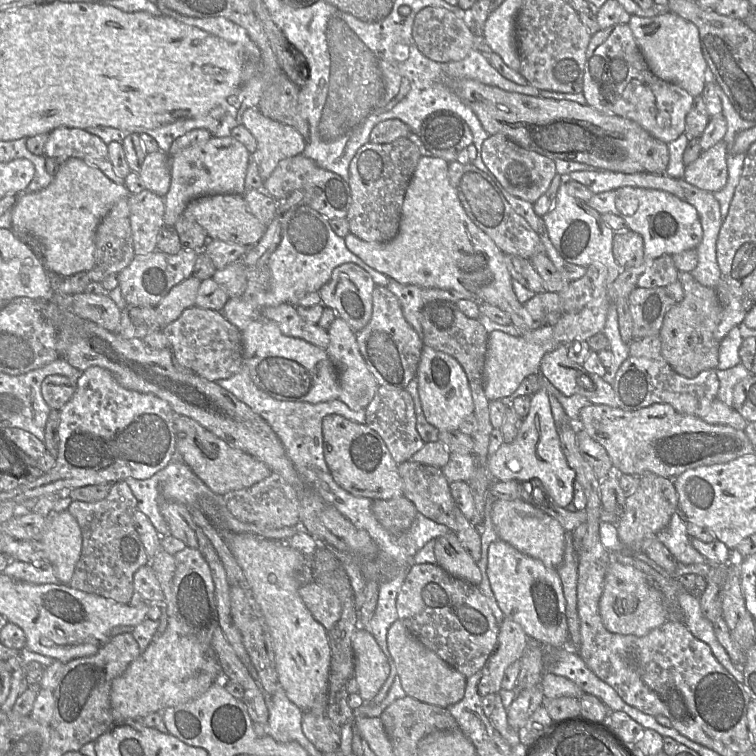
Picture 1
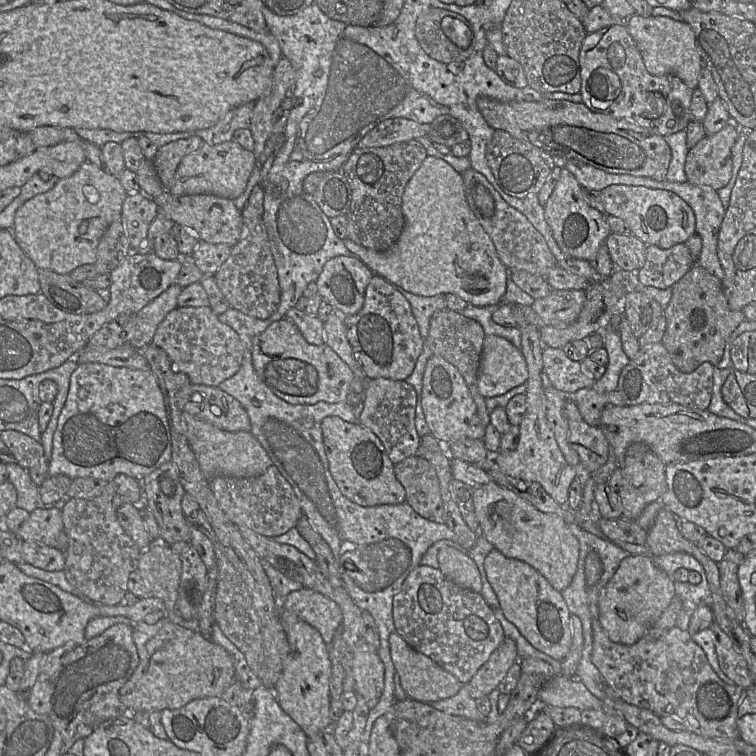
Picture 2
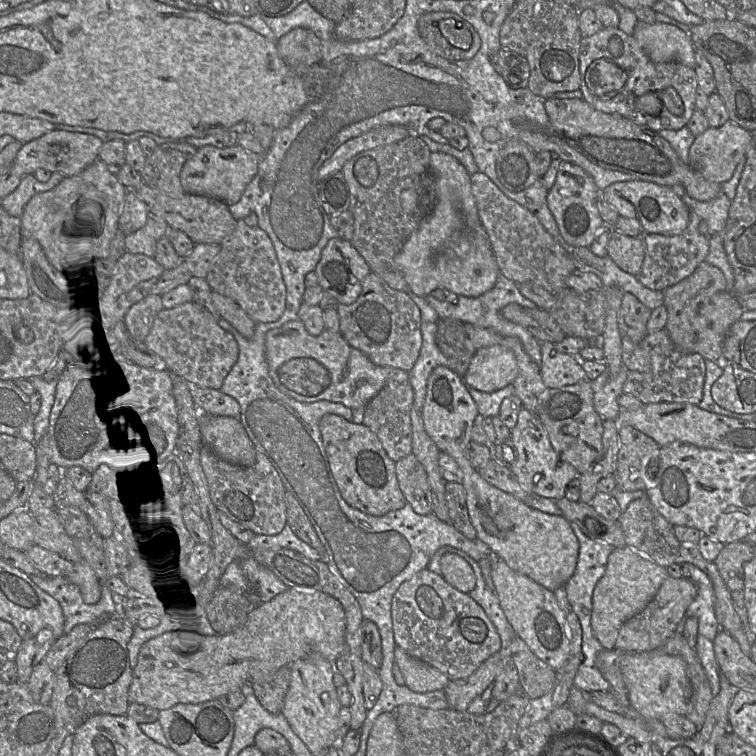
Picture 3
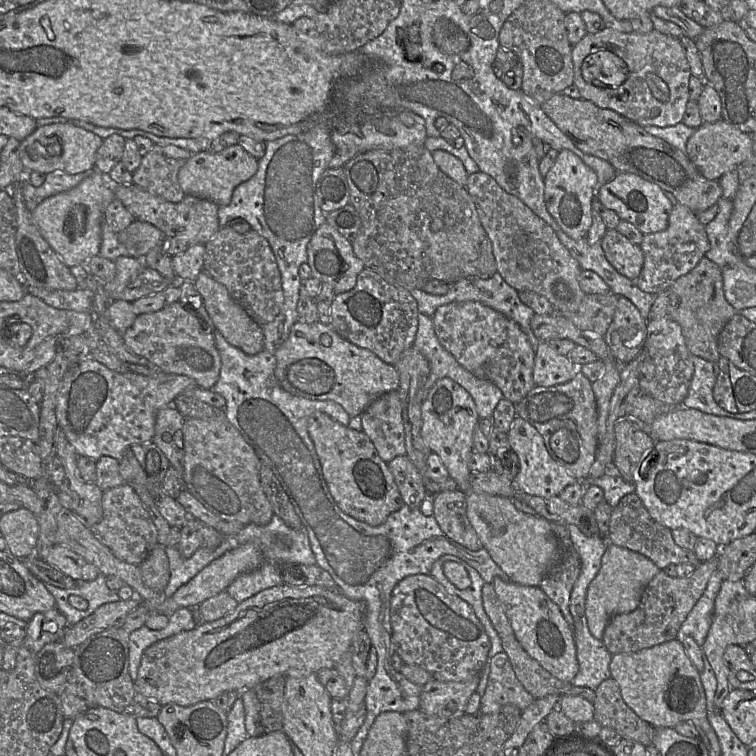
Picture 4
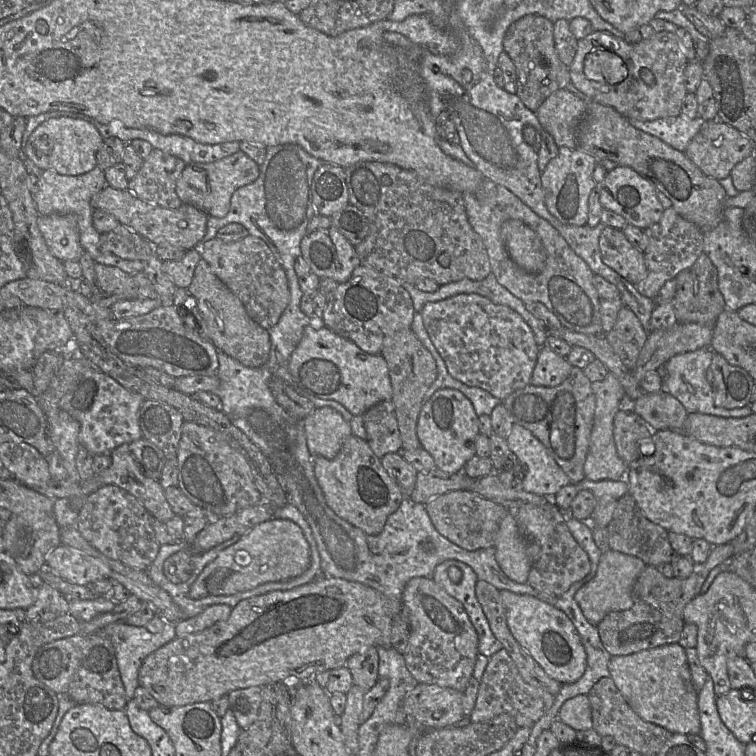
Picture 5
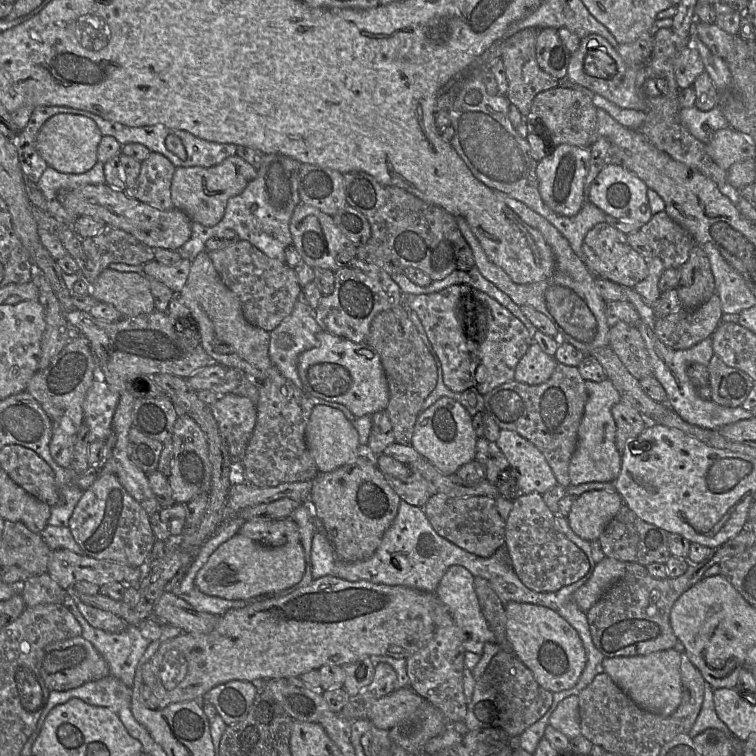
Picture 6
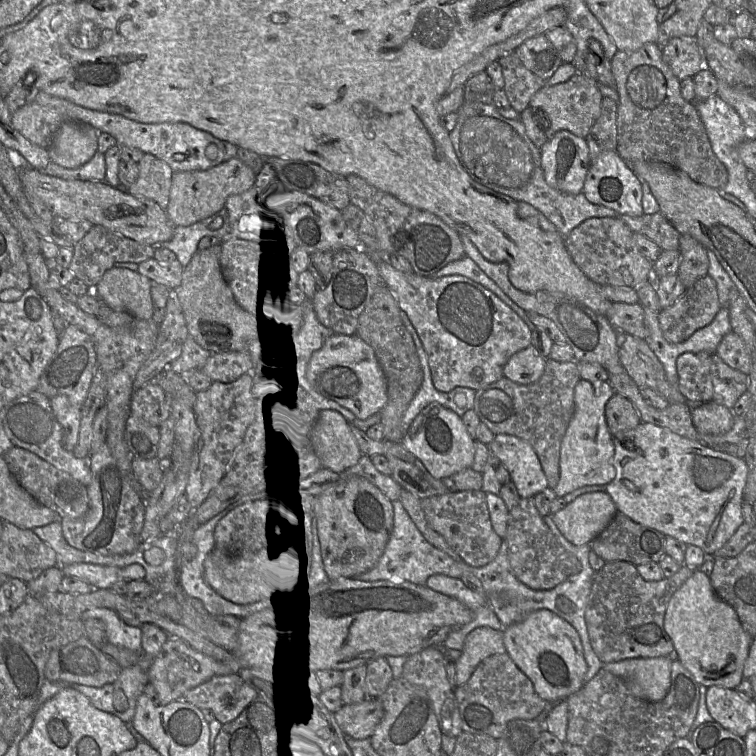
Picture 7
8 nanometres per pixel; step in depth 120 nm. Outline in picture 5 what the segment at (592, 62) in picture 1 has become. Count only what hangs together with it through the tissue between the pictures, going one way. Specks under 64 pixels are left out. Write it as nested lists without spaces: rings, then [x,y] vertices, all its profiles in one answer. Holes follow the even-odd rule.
[[[594,31],[578,40],[569,73],[571,83],[592,101],[614,108],[627,119],[651,121],[681,114],[682,103],[687,94],[684,70],[688,62],[680,39],[673,32],[655,32],[648,39],[628,43],[608,31]],[[598,49],[614,52],[622,58],[628,69],[625,80],[611,85],[589,80],[585,76],[585,56]]]

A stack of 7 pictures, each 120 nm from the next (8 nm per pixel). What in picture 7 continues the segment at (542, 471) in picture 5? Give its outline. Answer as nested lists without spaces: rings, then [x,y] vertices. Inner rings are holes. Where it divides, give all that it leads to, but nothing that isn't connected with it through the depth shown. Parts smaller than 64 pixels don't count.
[[[497,434],[488,448],[507,469],[520,498],[534,497],[548,487],[539,458],[528,442],[513,435]]]

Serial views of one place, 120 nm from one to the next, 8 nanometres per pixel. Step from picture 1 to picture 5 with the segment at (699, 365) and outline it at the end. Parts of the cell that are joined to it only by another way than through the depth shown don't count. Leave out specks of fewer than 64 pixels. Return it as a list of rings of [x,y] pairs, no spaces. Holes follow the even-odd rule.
[[[703,252],[691,267],[678,273],[675,280],[676,292],[672,302],[677,322],[714,325],[726,306],[718,289],[717,269],[710,258]]]

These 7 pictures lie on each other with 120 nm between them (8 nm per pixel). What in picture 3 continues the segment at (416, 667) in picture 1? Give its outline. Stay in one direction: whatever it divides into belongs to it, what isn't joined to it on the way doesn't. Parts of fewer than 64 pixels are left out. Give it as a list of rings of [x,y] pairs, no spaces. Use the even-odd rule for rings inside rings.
[[[396,645],[394,662],[398,665],[405,685],[417,693],[444,690],[450,679],[430,664],[414,658]]]

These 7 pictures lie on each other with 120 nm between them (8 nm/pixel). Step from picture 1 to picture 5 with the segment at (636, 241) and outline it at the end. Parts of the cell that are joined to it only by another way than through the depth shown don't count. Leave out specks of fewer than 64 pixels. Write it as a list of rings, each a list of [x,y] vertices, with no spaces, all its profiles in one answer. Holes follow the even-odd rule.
[[[605,226],[599,237],[602,261],[632,284],[646,274],[644,253],[634,247],[621,229]]]

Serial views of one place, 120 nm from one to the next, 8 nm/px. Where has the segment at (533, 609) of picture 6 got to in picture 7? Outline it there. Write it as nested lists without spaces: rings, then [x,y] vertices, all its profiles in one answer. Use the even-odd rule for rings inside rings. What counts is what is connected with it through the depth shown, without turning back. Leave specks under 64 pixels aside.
[[[548,609],[531,612],[520,622],[504,629],[504,645],[518,668],[531,680],[536,693],[548,703],[559,703],[576,693],[584,685],[584,675],[588,666],[584,657],[583,646],[576,629],[563,618]]]

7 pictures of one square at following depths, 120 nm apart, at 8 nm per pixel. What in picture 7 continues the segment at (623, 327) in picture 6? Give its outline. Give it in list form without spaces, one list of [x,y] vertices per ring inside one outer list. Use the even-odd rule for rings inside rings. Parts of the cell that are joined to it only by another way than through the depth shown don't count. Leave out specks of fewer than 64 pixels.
[[[617,331],[616,340],[620,363],[639,388],[653,389],[669,404],[687,404],[680,391],[669,384],[662,363],[645,339]]]

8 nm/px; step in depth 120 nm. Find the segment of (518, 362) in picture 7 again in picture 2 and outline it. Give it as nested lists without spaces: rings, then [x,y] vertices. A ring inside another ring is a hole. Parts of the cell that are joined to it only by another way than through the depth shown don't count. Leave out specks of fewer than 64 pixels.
[[[544,347],[543,369],[551,385],[559,391],[574,393],[595,383],[581,362],[568,358],[561,348]]]

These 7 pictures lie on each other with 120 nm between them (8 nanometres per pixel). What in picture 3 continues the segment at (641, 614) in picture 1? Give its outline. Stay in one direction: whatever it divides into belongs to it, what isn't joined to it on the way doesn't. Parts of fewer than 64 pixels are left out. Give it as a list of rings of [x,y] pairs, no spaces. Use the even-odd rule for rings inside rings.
[[[627,545],[614,548],[608,557],[605,573],[595,585],[592,596],[592,631],[604,649],[615,649],[621,626],[648,605],[668,576],[665,567],[657,565],[638,550]]]

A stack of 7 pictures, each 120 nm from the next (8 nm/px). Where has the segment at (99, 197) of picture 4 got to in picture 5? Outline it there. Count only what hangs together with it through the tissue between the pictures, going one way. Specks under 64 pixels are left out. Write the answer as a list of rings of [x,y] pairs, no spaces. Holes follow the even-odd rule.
[[[39,215],[37,224],[55,257],[62,262],[79,261],[84,249],[80,244],[78,222],[75,215]]]

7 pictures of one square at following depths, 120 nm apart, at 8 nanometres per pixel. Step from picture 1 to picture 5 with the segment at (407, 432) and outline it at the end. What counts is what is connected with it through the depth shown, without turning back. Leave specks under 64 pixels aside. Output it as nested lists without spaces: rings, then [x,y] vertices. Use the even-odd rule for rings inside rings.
[[[391,400],[376,404],[363,417],[367,442],[373,453],[379,459],[389,453],[399,453],[402,442]]]

